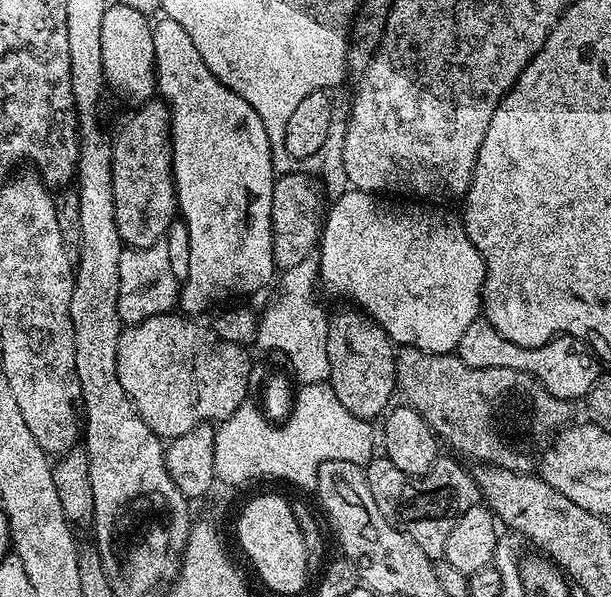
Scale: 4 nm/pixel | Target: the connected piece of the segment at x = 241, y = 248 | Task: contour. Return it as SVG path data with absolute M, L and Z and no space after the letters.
M160 16L155 19L152 26L152 35L154 36L154 56L156 57L156 88L159 97L166 103L170 115L170 133L172 136L172 180L176 184L176 205L178 214L185 225L189 228L190 236L190 272L186 276L178 290L178 306L185 315L200 316L203 310L211 308L215 302L224 302L227 298L240 298L243 294L256 294L268 281L277 273L275 260L272 259L272 230L271 230L271 193L274 192L274 186L277 175L272 168L272 153L270 152L270 140L266 137L266 128L262 125L262 116L242 100L226 84L222 84L206 68L206 60L194 48L194 40L190 40L190 35L186 33L186 28L178 24L178 20L170 20L166 16Z

